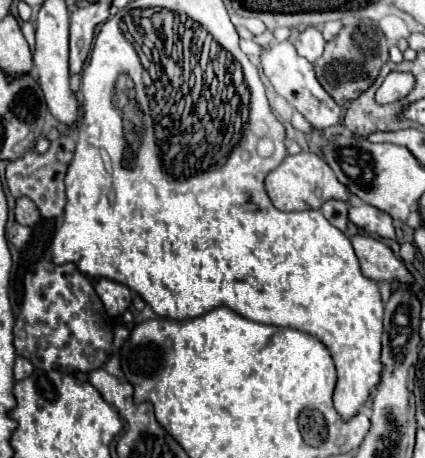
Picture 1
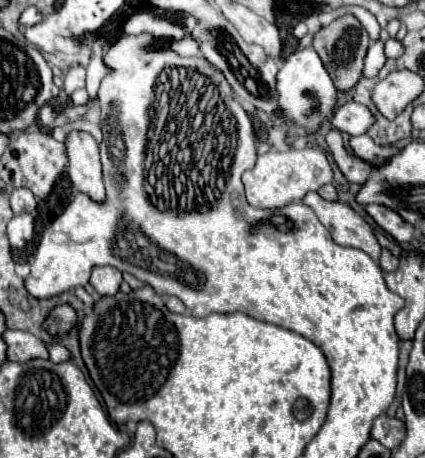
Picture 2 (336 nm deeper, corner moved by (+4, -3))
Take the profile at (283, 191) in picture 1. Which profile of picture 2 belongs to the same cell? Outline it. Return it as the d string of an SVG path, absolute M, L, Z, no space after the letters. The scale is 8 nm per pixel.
M318 147L306 149L288 149L288 151L270 151L258 157L256 165L242 175L246 187L246 199L252 207L278 209L294 201L302 201L308 191L316 191L322 185L332 181L332 167L326 159L326 153Z

